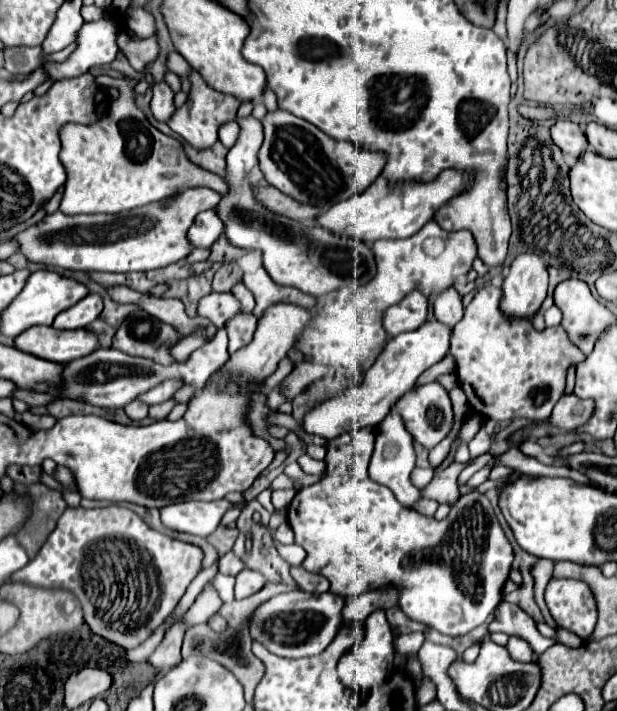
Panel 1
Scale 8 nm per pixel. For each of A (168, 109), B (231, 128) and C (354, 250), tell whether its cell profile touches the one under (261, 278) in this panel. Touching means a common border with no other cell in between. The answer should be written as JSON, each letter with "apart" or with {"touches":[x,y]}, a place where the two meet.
{"A":"apart","B":"apart","C":{"touches":[288,285]}}

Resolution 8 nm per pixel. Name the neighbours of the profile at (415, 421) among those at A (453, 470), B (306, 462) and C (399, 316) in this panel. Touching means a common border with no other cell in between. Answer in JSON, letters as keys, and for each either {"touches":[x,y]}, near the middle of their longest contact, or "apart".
{"A":"apart","B":"apart","C":"apart"}

